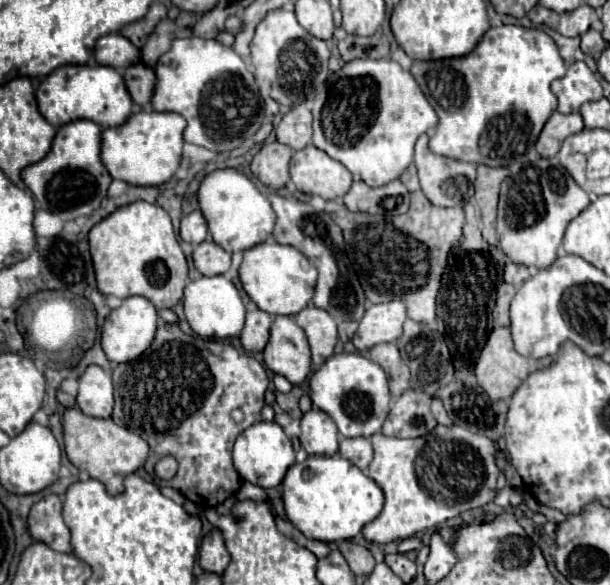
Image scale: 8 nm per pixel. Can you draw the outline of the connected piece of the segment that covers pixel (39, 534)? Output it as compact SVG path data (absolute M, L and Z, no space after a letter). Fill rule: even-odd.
M46 495L30 509L28 527L36 541L44 541L60 553L72 553L70 529L62 519L62 501L58 495Z

